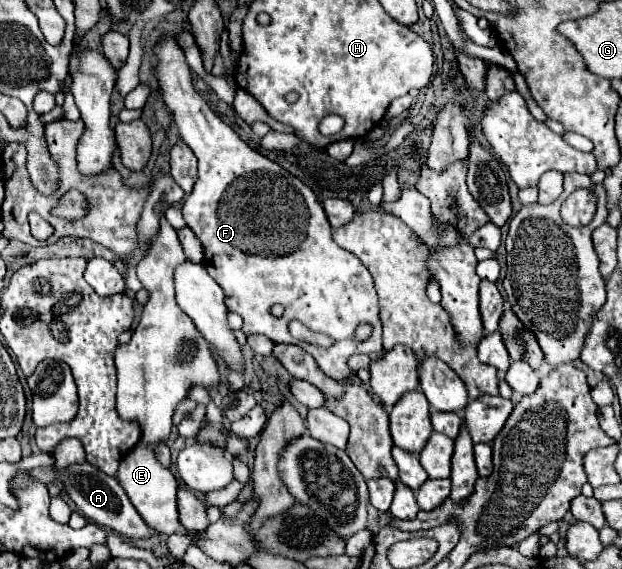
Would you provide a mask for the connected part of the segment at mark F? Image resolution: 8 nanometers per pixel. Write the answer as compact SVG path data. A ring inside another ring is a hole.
M163 35L157 39L157 43L153 45L153 55L157 57L155 77L163 101L169 113L173 115L181 139L191 147L191 151L199 159L199 179L191 195L187 195L183 201L183 217L203 243L203 265L223 289L225 305L229 307L229 311L241 315L241 331L245 335L265 335L273 343L299 345L315 357L321 371L325 371L325 375L329 375L331 379L351 379L355 375L355 371L351 371L347 365L347 359L351 355L377 355L383 351L381 321L377 315L377 295L367 267L353 253L341 249L331 239L331 225L327 221L323 205L317 201L317 195L303 181L279 167L275 161L263 157L259 151L245 145L239 135L209 109L205 99L193 89L191 69L185 61L185 53L171 35ZM275 303L281 303L285 307L285 313L279 319L269 313L271 305ZM293 319L297 319L315 333L325 333L333 337L335 343L331 347L321 347L291 337L289 323ZM361 323L369 323L373 327L367 341L355 341L355 329Z

